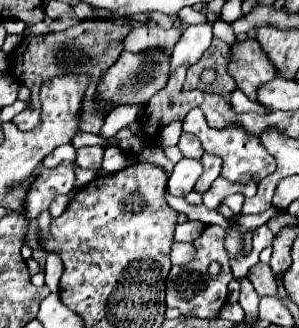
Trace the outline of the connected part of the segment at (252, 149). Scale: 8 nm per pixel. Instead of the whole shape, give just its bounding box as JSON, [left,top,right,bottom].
[183,109,275,183]

